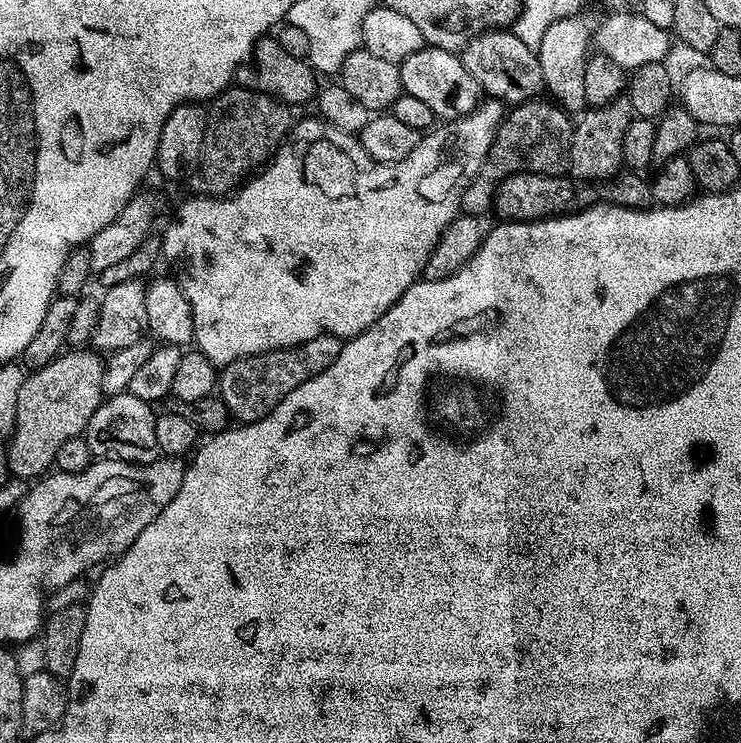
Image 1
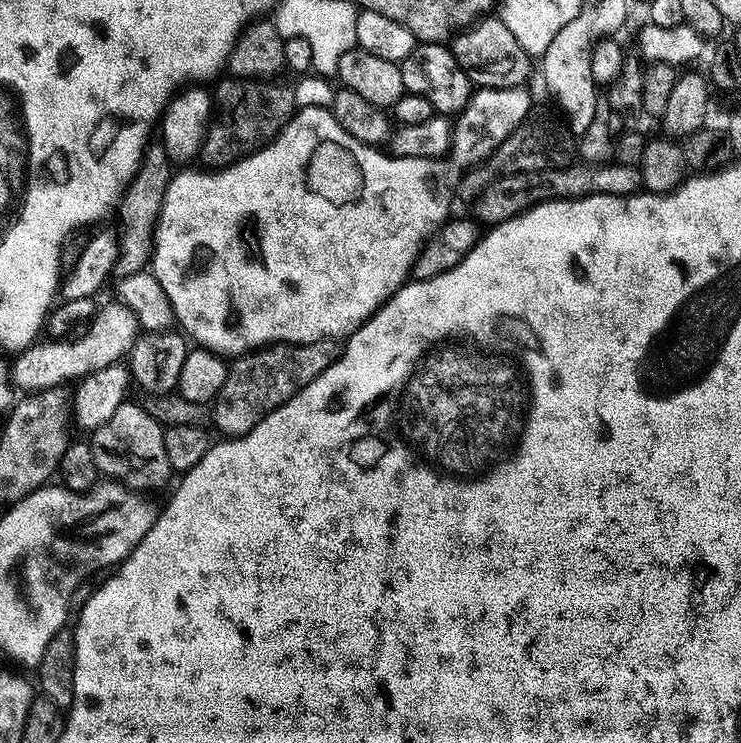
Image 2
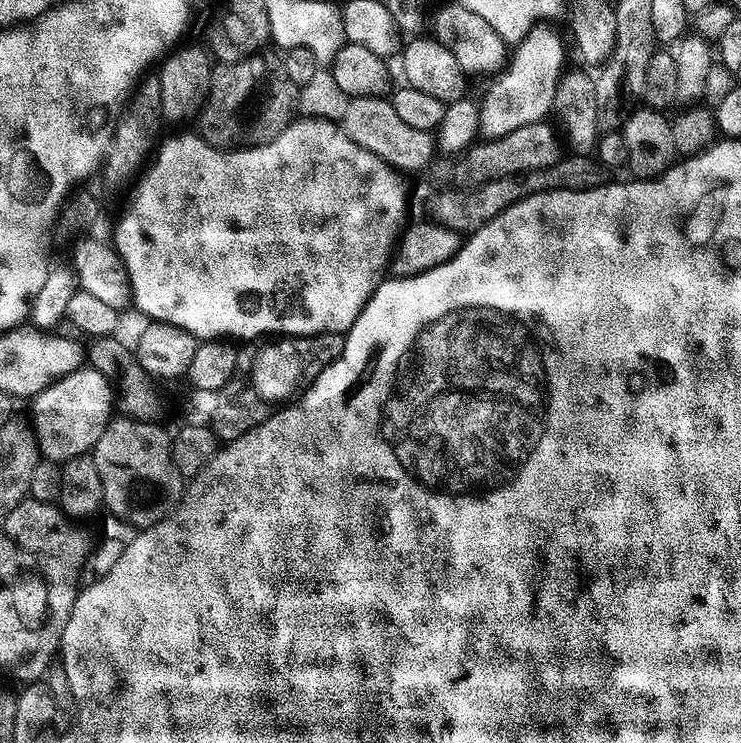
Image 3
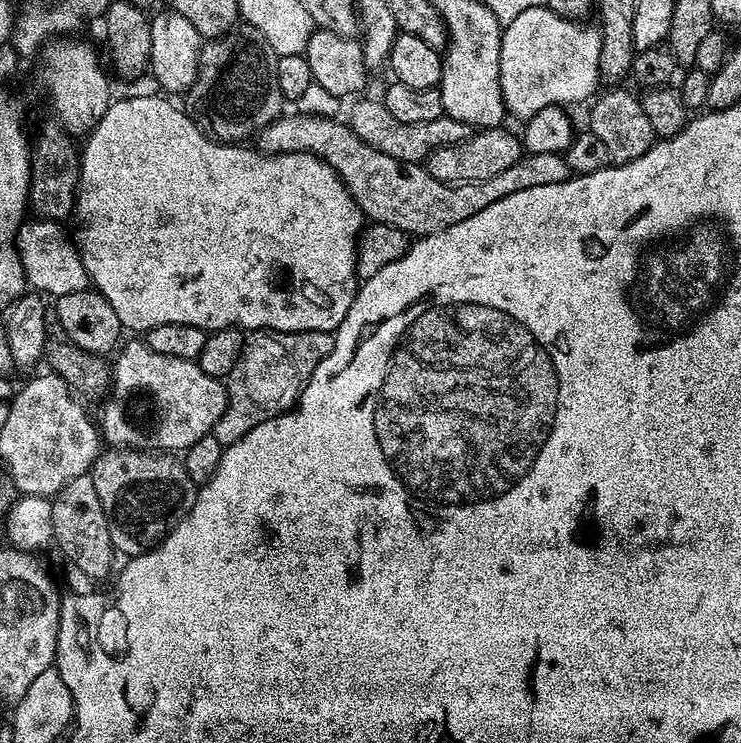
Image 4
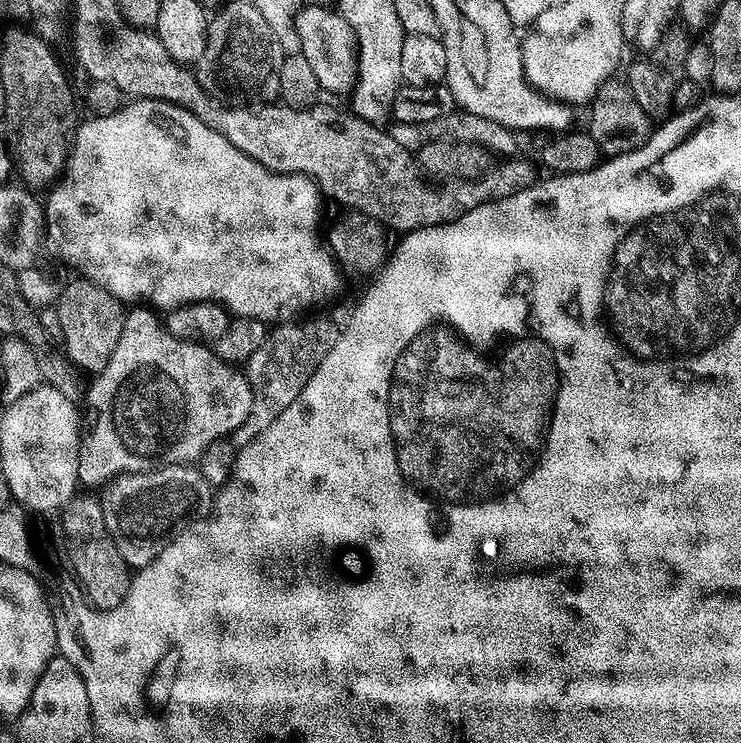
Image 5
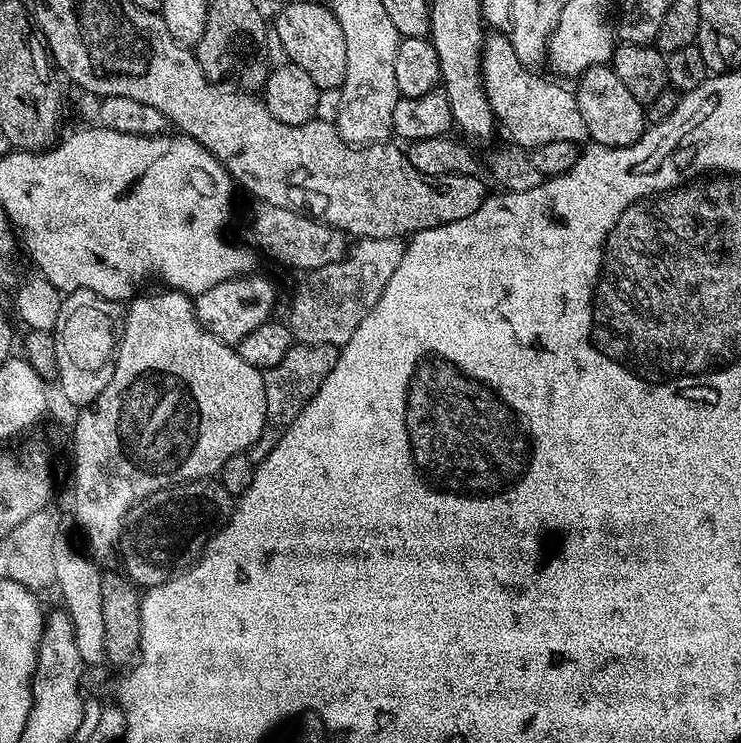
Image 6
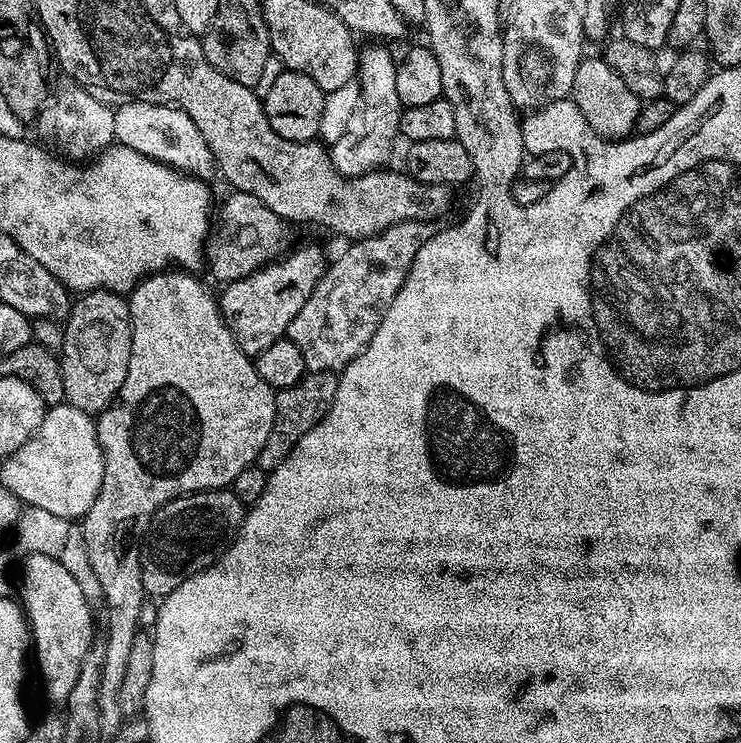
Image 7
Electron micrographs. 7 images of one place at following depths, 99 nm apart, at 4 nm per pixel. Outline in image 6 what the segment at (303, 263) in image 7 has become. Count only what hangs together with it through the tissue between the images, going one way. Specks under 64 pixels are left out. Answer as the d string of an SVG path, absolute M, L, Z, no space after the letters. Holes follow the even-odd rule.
M261 274L240 276L237 280L218 282L218 286L210 286L201 296L195 297L196 317L198 322L214 338L224 344L233 346L240 344L246 334L258 330L267 320L273 319L272 307L276 304L276 288Z

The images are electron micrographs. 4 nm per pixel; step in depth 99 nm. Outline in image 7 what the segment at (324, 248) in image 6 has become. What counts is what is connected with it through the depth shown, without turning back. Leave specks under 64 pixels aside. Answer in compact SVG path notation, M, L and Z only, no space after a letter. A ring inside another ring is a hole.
M235 190L229 193L224 200L224 205L221 208L219 205L218 215L207 237L203 253L206 272L208 268L209 274L214 279L220 280L219 282L246 278L257 268L273 263L285 251L283 248L288 244L288 228L290 228L289 221L274 214L274 210L270 210L266 202L254 198L254 194Z

